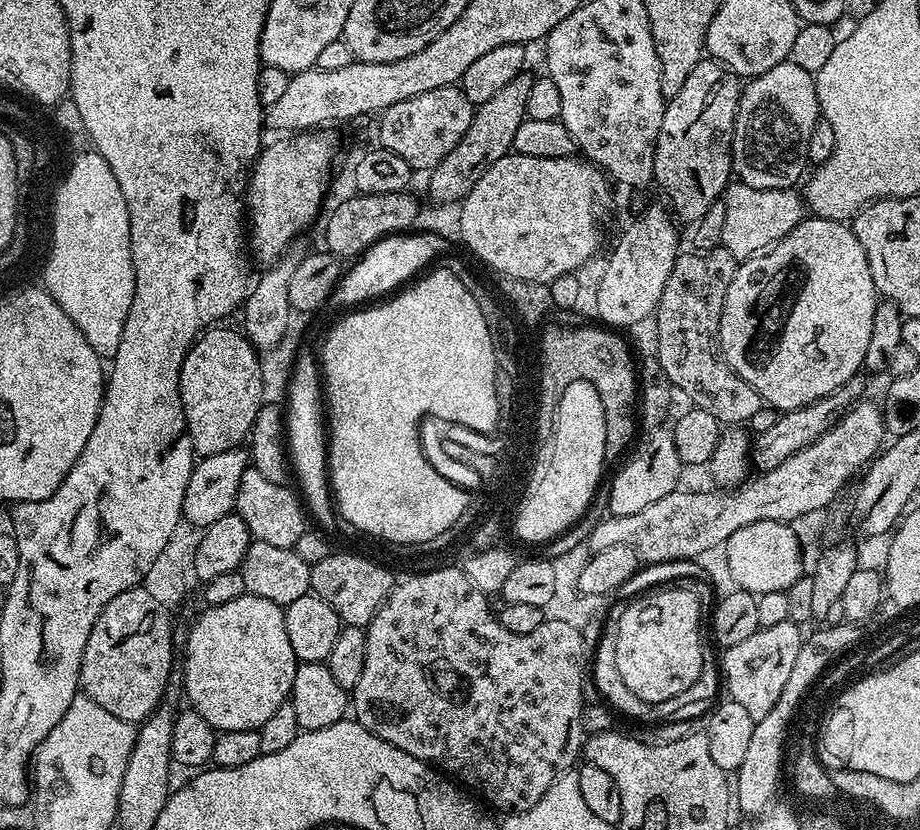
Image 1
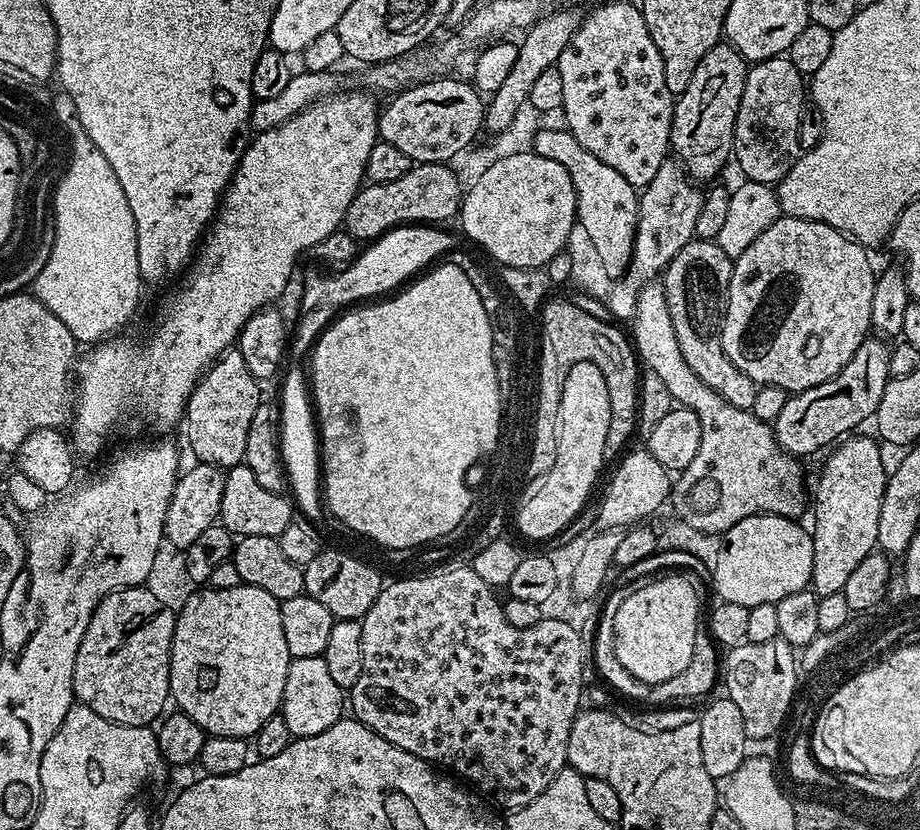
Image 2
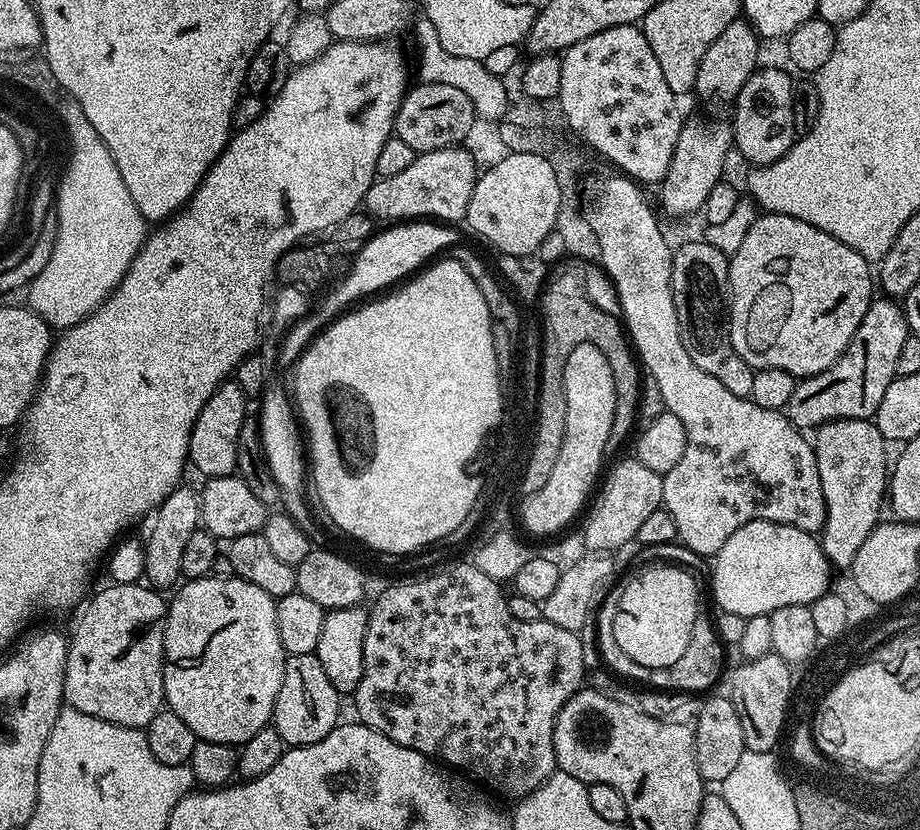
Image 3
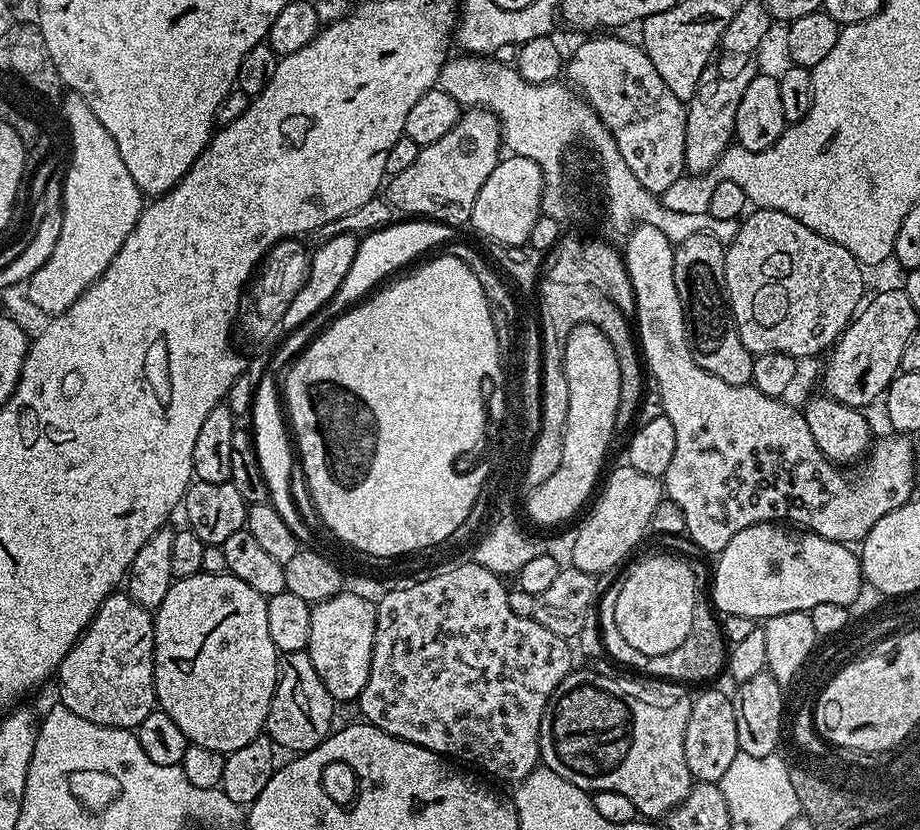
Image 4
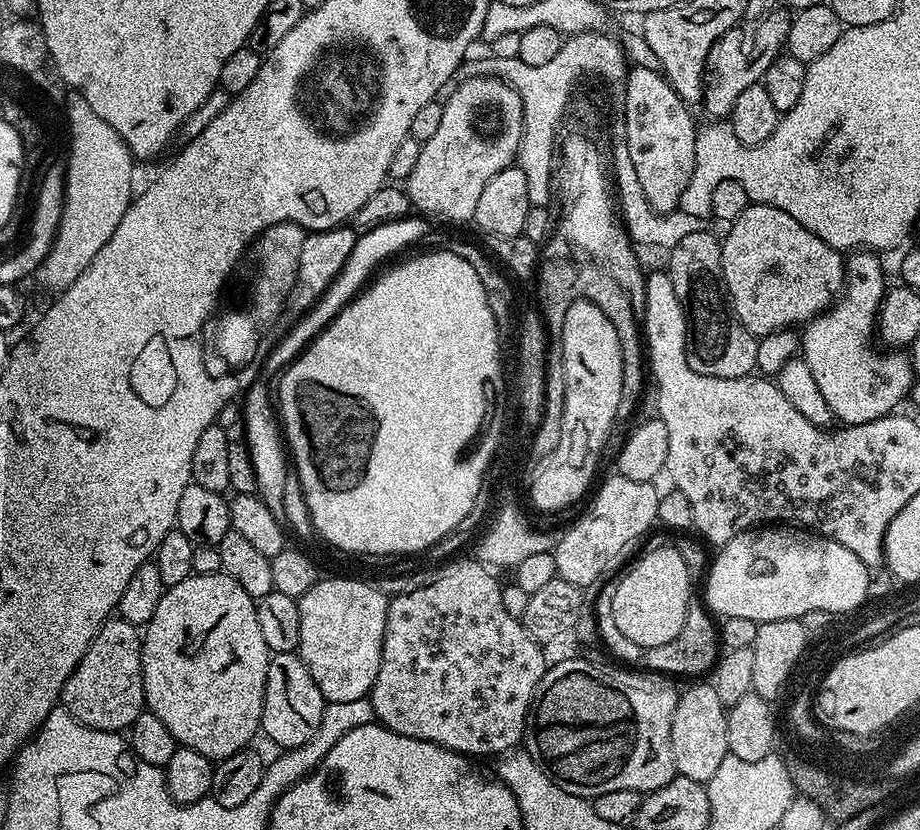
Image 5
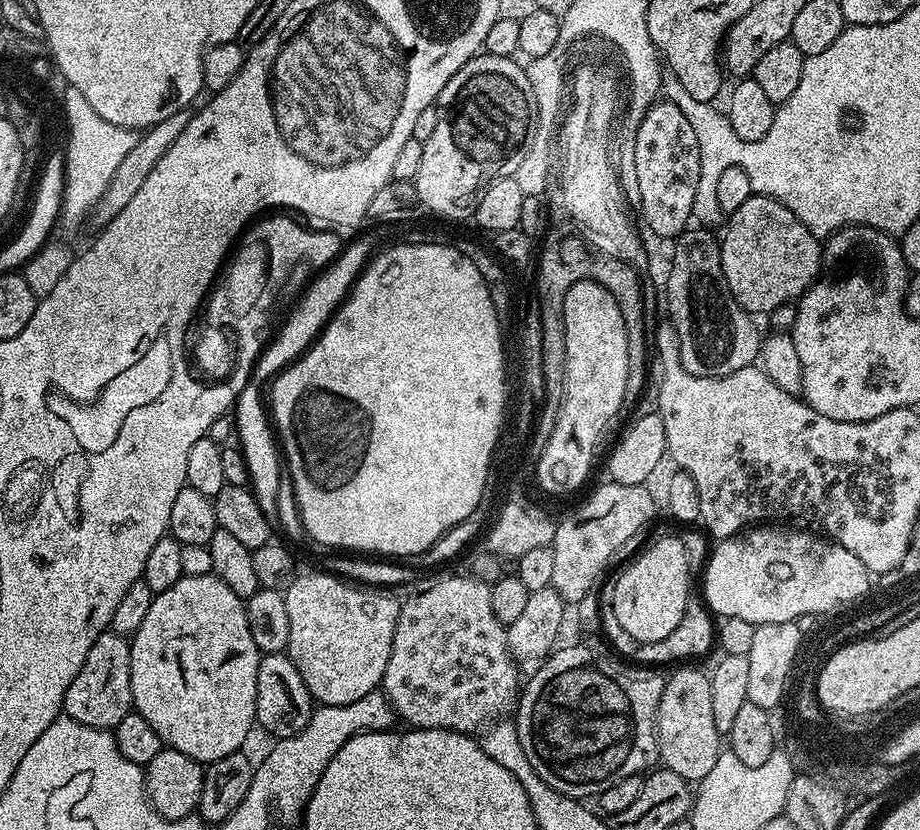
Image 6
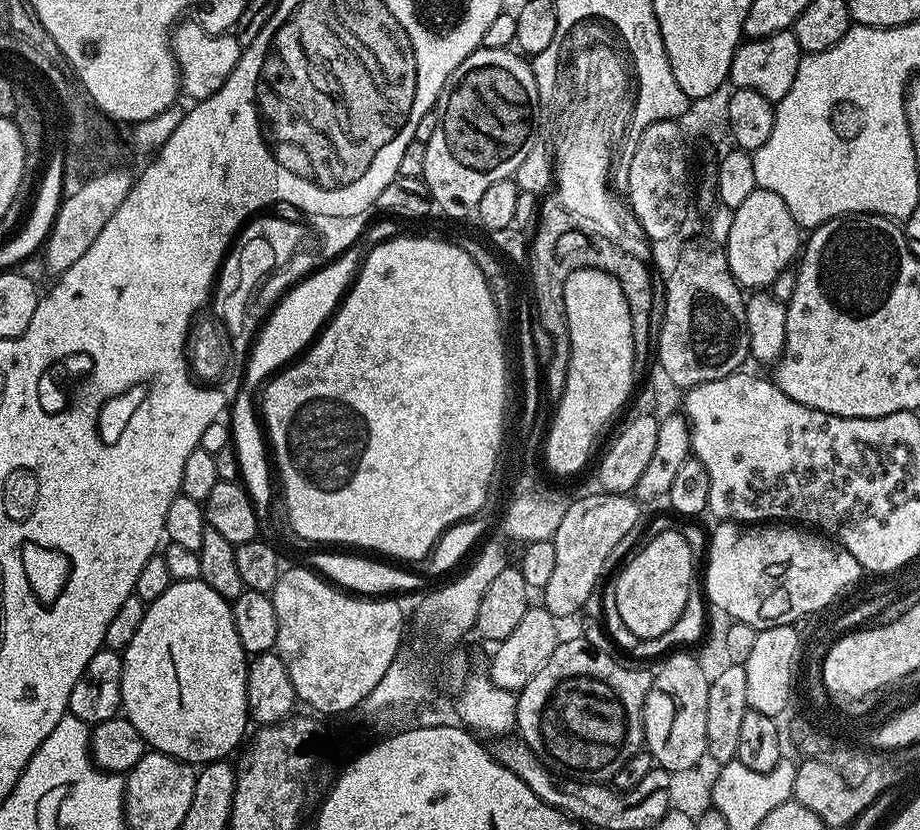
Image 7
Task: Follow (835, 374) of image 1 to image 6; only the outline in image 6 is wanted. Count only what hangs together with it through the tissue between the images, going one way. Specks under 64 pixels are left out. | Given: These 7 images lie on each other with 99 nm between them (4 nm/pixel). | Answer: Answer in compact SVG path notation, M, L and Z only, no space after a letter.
M753 194L730 214L729 220L720 240L722 270L724 281L745 312L772 312L791 300L799 301L816 283L822 272L821 241L786 206Z

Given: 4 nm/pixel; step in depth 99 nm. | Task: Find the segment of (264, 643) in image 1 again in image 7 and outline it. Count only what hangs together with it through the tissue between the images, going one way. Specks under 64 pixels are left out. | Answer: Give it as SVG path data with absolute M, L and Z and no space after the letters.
M178 580L173 582L162 594L162 598L151 601L144 609L142 626L138 626L134 638L122 649L122 694L120 695L120 706L123 715L132 723L134 730L143 738L145 745L149 749L161 752L167 756L185 764L193 766L203 766L212 763L213 760L222 760L231 757L231 752L236 747L241 747L240 739L244 736L244 731L250 725L248 715L248 703L246 702L246 678L248 677L249 653L245 652L242 642L238 638L238 630L234 630L234 614L232 605L218 590L210 590L204 580Z

